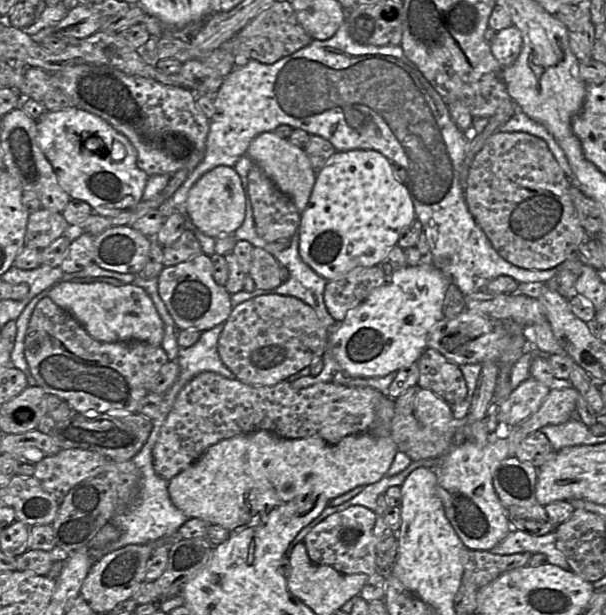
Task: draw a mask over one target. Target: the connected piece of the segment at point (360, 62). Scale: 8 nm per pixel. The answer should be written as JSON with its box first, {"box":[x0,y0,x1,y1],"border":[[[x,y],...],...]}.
{"box":[170,21,557,298],"border":[[[344,21],[331,38],[313,39],[307,46],[273,64],[263,64],[249,59],[246,65],[235,67],[223,79],[212,99],[215,111],[210,119],[204,158],[170,198],[176,211],[183,216],[188,214],[188,193],[201,176],[220,165],[234,167],[237,161],[247,154],[248,147],[256,136],[274,131],[279,125],[289,125],[327,139],[336,151],[376,150],[391,163],[404,167],[407,172],[405,185],[430,245],[429,254],[424,255],[420,263],[431,263],[441,269],[450,282],[459,288],[464,298],[481,291],[489,281],[501,275],[509,276],[518,283],[554,282],[557,268],[529,270],[511,264],[497,253],[475,221],[468,209],[465,191],[460,182],[461,167],[471,133],[463,132],[456,126],[451,119],[447,103],[421,71],[408,60],[400,45],[360,44],[350,36],[347,23]]]}

